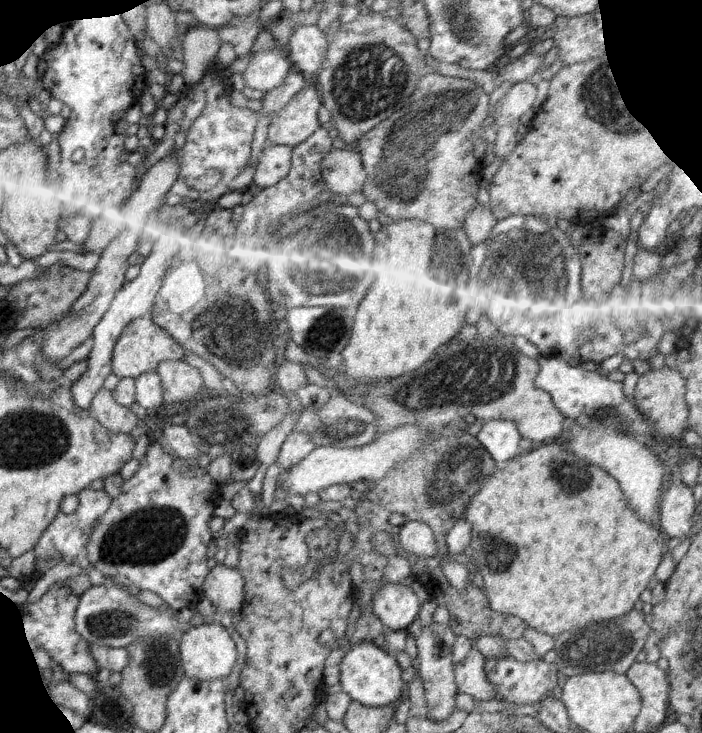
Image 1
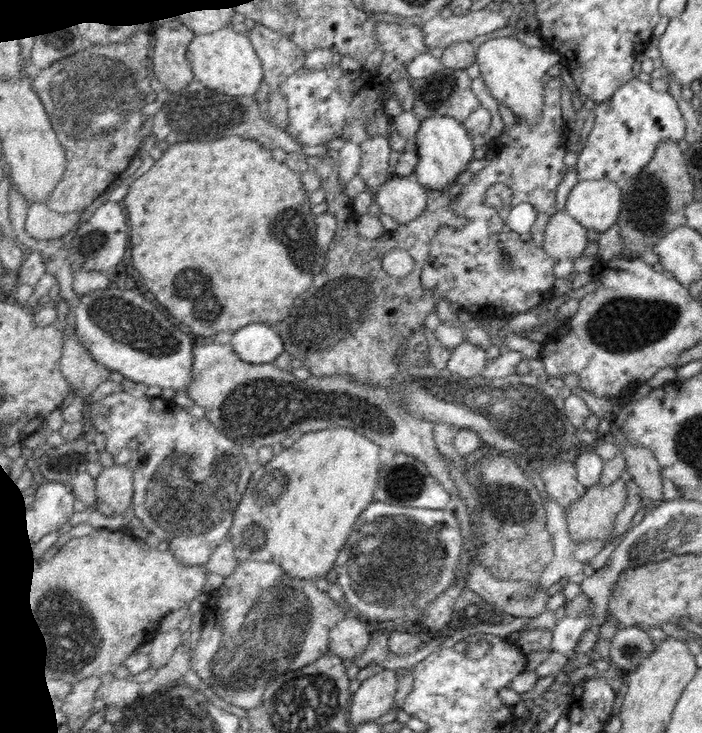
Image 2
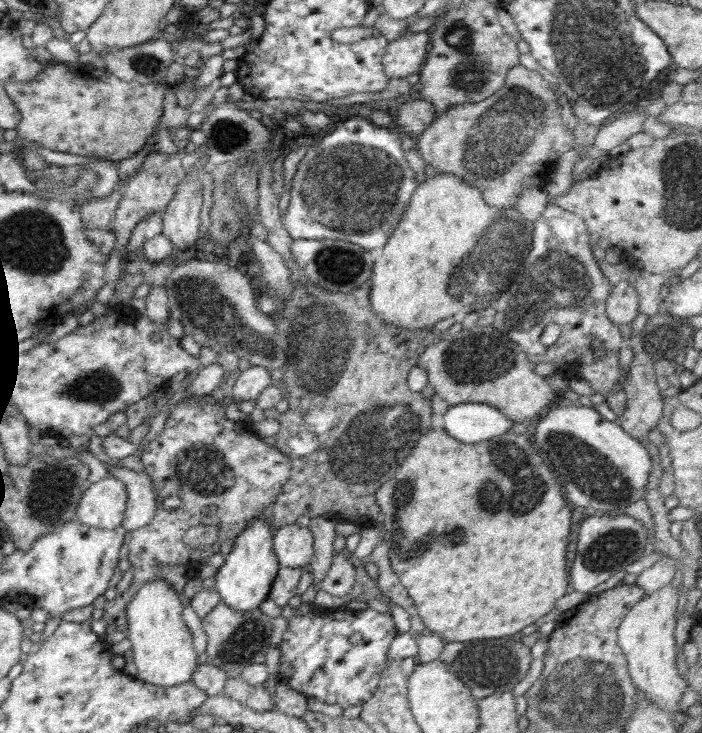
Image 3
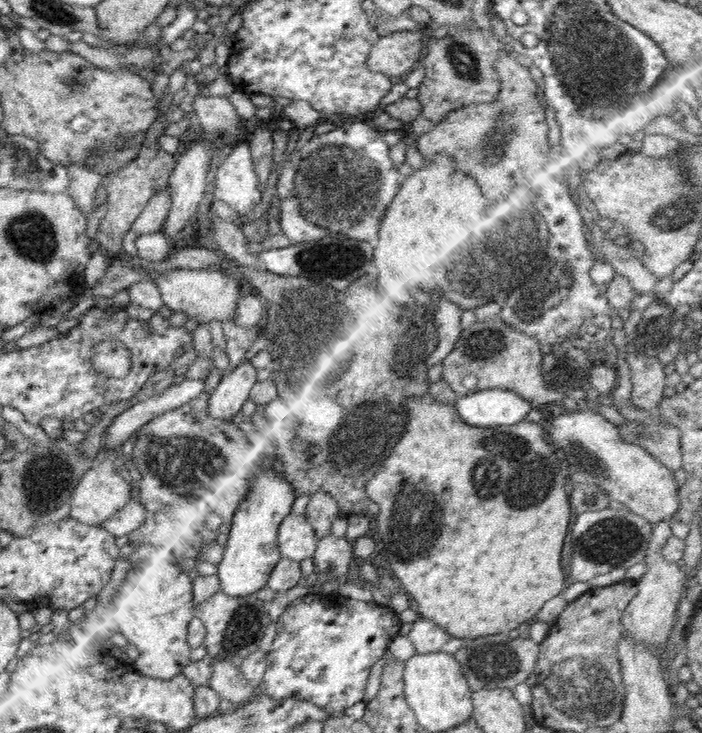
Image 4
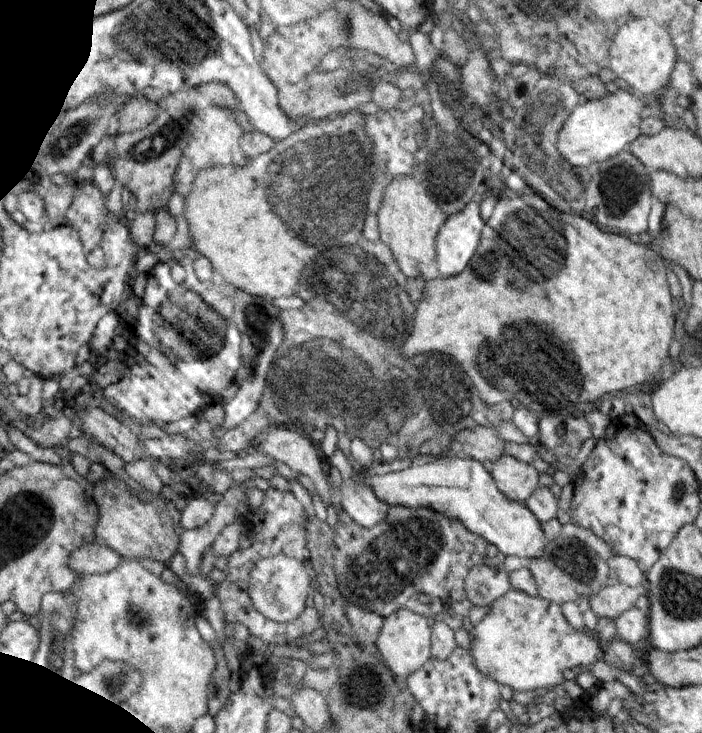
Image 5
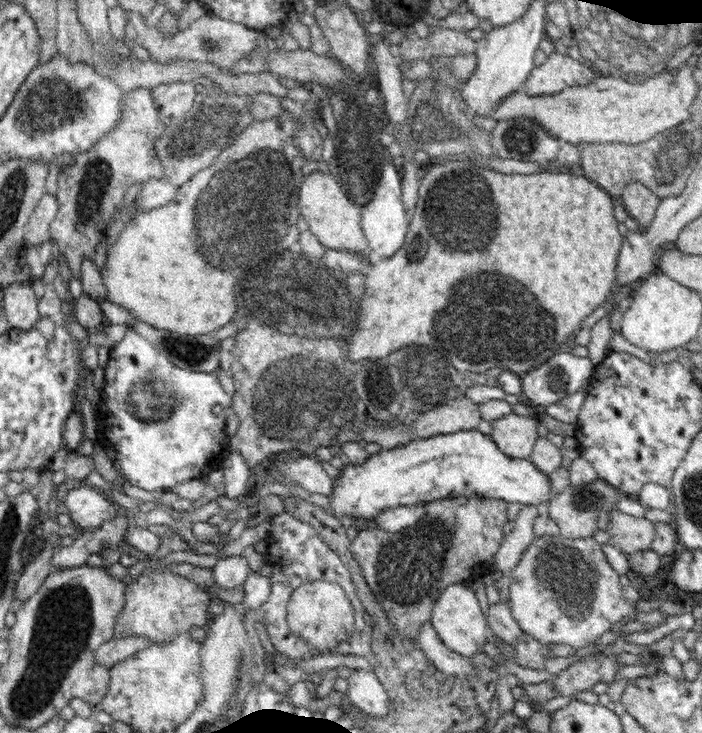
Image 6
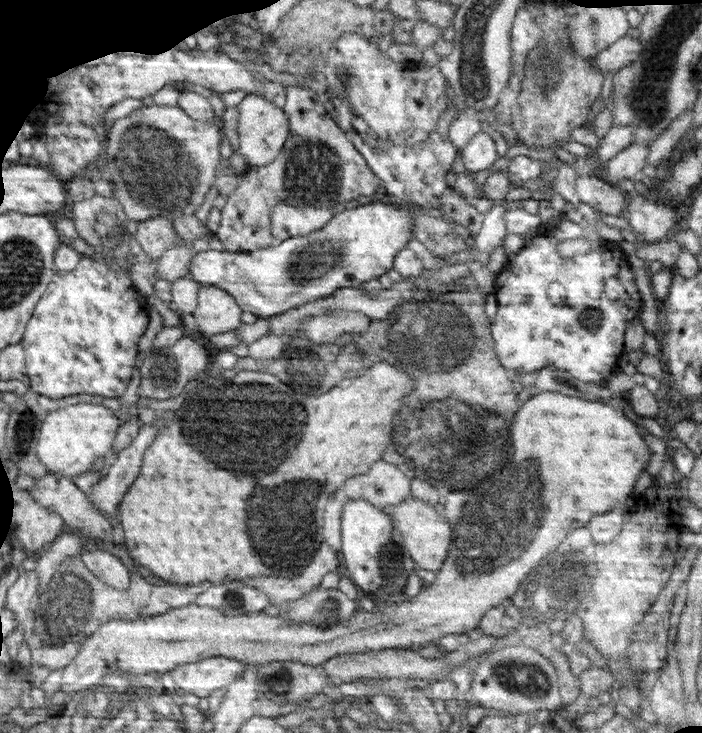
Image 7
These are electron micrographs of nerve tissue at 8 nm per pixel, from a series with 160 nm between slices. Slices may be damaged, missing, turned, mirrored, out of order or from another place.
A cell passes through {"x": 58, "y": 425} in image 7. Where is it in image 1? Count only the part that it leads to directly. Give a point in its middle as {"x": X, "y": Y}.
{"x": 603, "y": 703}

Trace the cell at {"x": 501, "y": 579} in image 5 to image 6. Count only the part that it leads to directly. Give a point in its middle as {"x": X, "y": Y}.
{"x": 508, "y": 555}

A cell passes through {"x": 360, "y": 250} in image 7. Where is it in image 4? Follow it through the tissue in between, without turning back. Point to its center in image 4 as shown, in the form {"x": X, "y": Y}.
{"x": 252, "y": 549}

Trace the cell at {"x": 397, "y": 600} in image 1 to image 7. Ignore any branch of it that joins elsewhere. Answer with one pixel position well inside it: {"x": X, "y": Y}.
{"x": 215, "y": 312}

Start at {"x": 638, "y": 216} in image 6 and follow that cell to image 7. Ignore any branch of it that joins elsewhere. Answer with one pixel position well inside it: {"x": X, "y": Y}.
{"x": 108, "y": 569}

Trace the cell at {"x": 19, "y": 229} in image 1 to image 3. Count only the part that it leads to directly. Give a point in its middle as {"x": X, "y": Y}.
{"x": 131, "y": 19}

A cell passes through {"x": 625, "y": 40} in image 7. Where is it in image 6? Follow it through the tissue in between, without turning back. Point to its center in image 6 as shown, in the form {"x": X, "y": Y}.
{"x": 113, "y": 650}

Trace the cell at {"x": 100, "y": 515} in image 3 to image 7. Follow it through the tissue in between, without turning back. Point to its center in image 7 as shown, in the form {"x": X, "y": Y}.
{"x": 262, "y": 128}

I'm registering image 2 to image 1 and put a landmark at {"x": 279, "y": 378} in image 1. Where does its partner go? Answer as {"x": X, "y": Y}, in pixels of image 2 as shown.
{"x": 459, "y": 444}

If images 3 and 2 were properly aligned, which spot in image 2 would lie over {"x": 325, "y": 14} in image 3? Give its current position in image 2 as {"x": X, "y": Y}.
{"x": 461, "y": 732}

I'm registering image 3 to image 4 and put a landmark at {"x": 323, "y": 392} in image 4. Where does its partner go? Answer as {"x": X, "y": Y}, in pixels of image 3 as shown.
{"x": 321, "y": 397}

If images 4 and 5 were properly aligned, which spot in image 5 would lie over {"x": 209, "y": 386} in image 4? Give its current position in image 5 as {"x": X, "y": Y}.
{"x": 343, "y": 501}

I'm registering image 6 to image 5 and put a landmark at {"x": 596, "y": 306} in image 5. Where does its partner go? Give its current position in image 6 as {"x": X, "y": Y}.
{"x": 544, "y": 244}

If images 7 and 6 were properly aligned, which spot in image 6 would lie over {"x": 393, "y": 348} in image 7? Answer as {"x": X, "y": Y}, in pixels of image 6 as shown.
{"x": 336, "y": 391}

